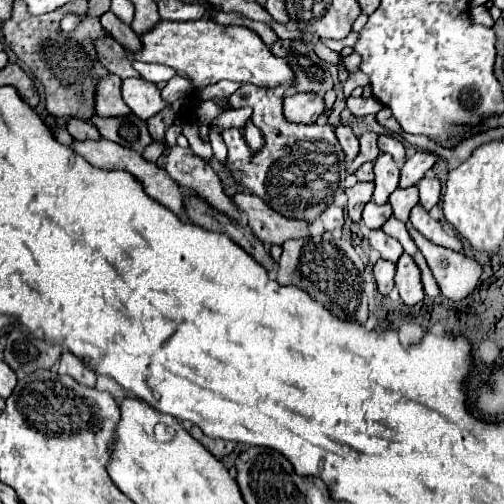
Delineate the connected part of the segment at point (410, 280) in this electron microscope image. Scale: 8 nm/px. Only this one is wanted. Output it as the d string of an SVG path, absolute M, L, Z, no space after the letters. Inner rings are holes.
M402 255L398 265L396 265L396 287L400 291L400 297L404 301L404 305L414 307L416 303L420 303L424 299L424 289L422 289L422 281L420 281L420 269L416 267L416 263L412 261L410 255Z

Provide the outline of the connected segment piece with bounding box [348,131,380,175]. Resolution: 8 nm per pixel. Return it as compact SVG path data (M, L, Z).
M364 133L362 137L360 137L360 153L358 153L358 157L350 163L350 167L348 167L348 173L352 175L354 171L356 171L356 167L360 167L362 163L366 163L366 161L374 161L376 157L378 157L378 153L380 153L380 149L378 149L378 145L376 145L376 139L378 139L378 135L376 133Z

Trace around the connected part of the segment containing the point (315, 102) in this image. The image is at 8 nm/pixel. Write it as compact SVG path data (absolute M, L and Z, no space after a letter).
M304 91L284 97L284 117L294 123L314 123L324 113L324 101L320 95Z

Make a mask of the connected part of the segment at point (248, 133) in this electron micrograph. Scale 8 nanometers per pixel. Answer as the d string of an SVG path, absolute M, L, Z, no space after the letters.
M248 119L246 121L246 125L244 125L244 139L246 139L246 143L248 143L248 147L256 153L256 151L260 151L260 147L264 147L264 135L260 133L260 129Z

